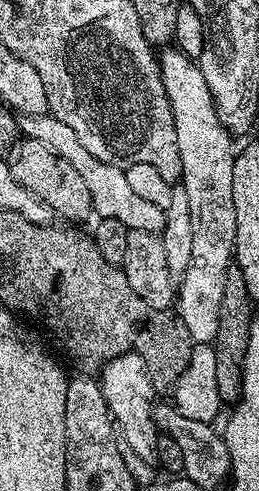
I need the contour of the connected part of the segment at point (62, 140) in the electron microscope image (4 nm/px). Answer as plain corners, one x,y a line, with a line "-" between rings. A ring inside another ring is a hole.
25,114
18,119
19,128
23,138
41,140
45,148
49,148
57,156
61,156
77,172
81,172
81,180
85,180
85,185
89,188
91,197
91,209
99,218
112,218
121,220
128,230
153,230
162,232
165,228
165,210
157,208
157,204
152,204
149,200
144,200
142,196
137,196
133,188
129,188
126,169
105,164
97,160
97,156
92,156
87,149
81,148
81,140
77,140
77,132
69,128
61,120
57,120
54,114

